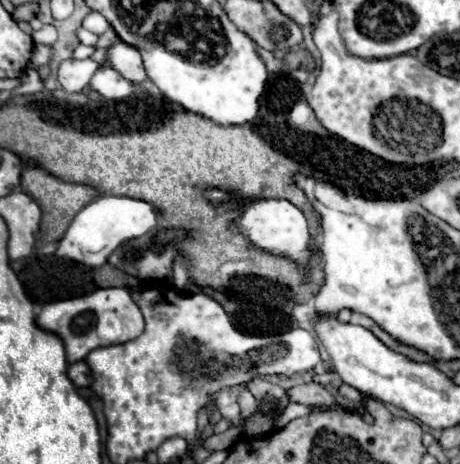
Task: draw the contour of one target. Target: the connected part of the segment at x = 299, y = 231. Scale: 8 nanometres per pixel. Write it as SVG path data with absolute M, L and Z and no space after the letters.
M264 199L264 201L246 201L244 213L240 215L238 223L230 225L230 229L246 235L254 247L266 249L272 255L284 255L290 257L292 261L296 261L300 265L302 271L306 271L306 263L312 255L310 251L310 233L308 233L308 223L306 217L302 215L302 211L298 207L294 207L292 203L284 201L284 199Z

